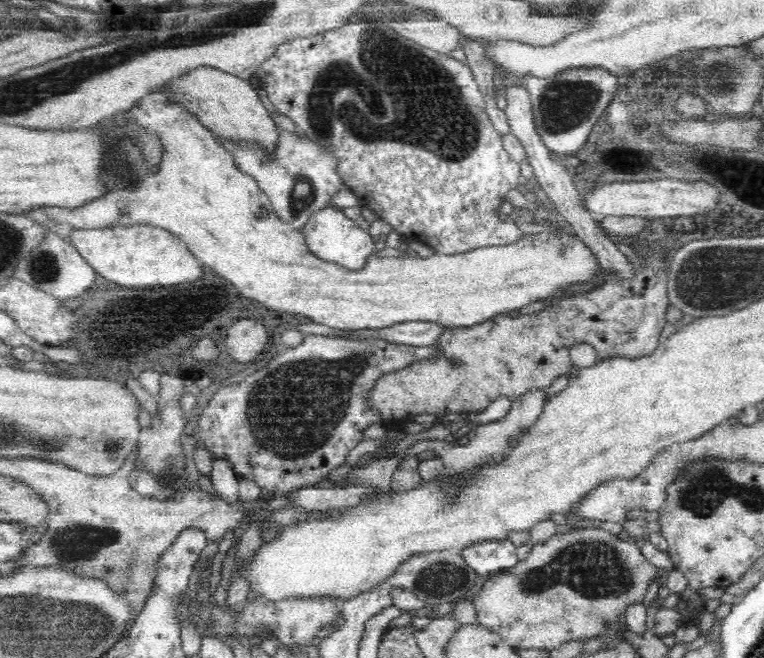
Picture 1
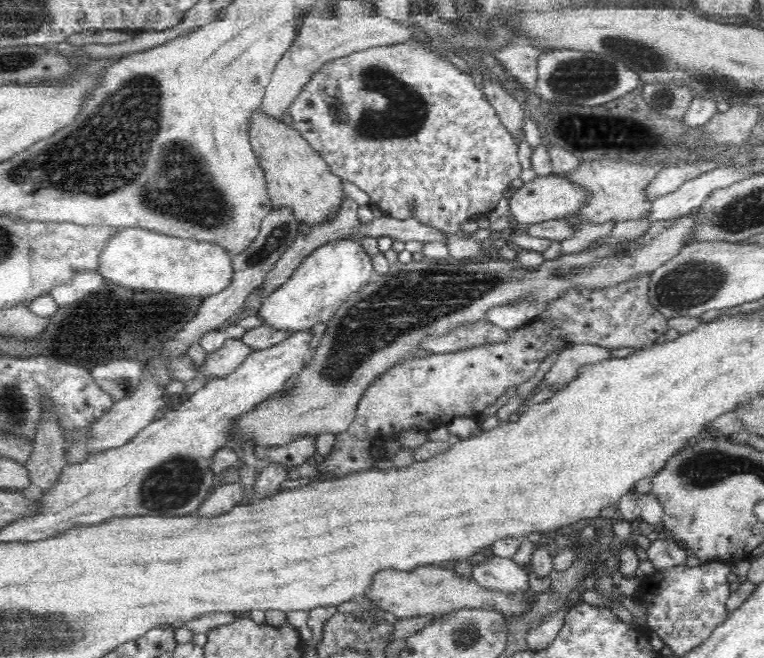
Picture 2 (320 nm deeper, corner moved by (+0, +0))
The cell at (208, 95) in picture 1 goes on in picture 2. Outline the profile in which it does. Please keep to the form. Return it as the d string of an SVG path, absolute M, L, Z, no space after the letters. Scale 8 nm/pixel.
M256 109L247 120L247 137L266 177L269 199L274 207L288 205L294 217L302 224L320 226L334 218L342 200L347 196L342 189L342 179L334 174L303 136L293 127L276 117Z

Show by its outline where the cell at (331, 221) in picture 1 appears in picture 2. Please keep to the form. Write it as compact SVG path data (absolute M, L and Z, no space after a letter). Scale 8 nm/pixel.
M336 238L335 241L327 241L326 244L315 248L290 275L290 278L268 295L262 302L261 307L256 309L255 314L262 318L266 326L276 330L306 331L314 324L326 323L335 312L347 301L352 293L360 291L375 276L372 269L372 256L362 248L360 241L351 241L344 238Z

